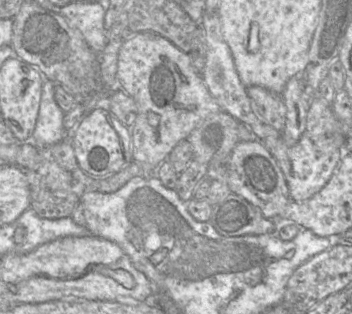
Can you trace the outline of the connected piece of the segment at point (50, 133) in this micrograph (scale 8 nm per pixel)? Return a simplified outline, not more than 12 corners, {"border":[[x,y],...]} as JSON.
{"border":[[44,79],[31,142],[39,148],[70,138],[65,113]]}

